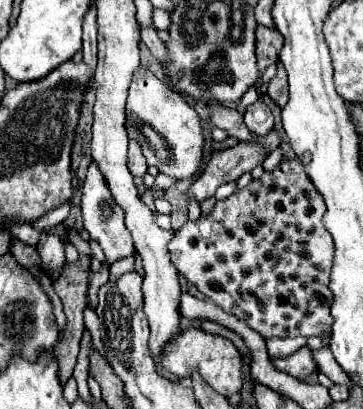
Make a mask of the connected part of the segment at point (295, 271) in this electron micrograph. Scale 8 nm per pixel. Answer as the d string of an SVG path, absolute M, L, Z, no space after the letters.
M295 158L279 164L273 172L265 172L259 180L253 180L229 198L219 200L209 216L201 216L197 222L187 220L167 244L167 250L179 274L227 314L237 316L263 338L321 336L323 332L331 332L333 326L333 316L329 312L331 304L327 304L333 298L327 288L333 264L333 242L331 234L323 228L323 212L323 198L303 172L303 164Z

